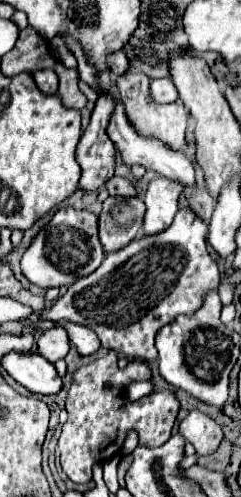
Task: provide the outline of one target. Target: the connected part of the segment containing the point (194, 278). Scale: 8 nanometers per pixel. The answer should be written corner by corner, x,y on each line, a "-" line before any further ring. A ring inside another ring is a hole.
184,207
176,213
174,223
166,231
156,235
142,235
134,239
130,247
106,255
102,265
94,273
72,283
58,301
52,301
52,305
38,311
38,315
42,319
50,319
56,323
72,321
78,325
92,327
102,347
114,349
130,359
156,363
158,353
154,347
154,337
158,329
174,321
176,315
192,315
194,311
198,311
206,291
212,291
214,287
220,285
220,271
216,261
206,251
206,237
208,237
208,223
204,223
190,207

